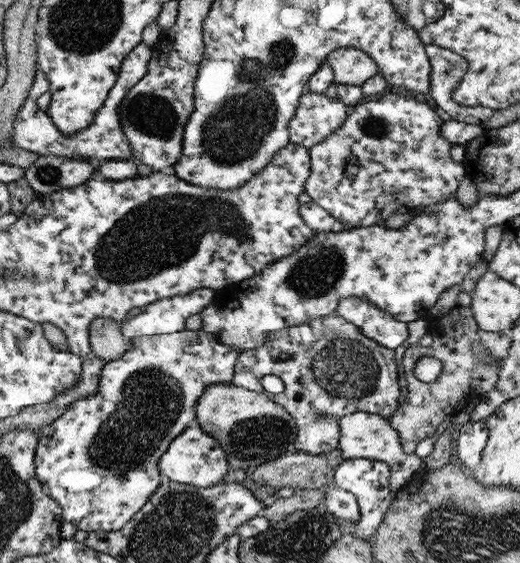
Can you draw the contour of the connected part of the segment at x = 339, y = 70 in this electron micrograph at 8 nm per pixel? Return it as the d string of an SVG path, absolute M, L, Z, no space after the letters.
M343 47L327 55L327 63L332 67L336 83L360 86L379 73L375 60L357 47Z

